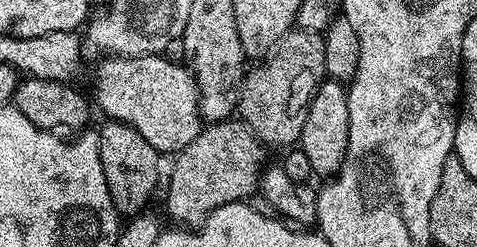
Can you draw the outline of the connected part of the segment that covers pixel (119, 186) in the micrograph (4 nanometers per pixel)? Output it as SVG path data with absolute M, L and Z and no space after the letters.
M104 121L104 126L97 130L99 136L99 155L101 168L105 176L105 184L109 188L109 196L115 209L123 216L134 216L148 209L147 201L155 194L155 185L159 182L158 150L141 136L129 124L124 122Z

